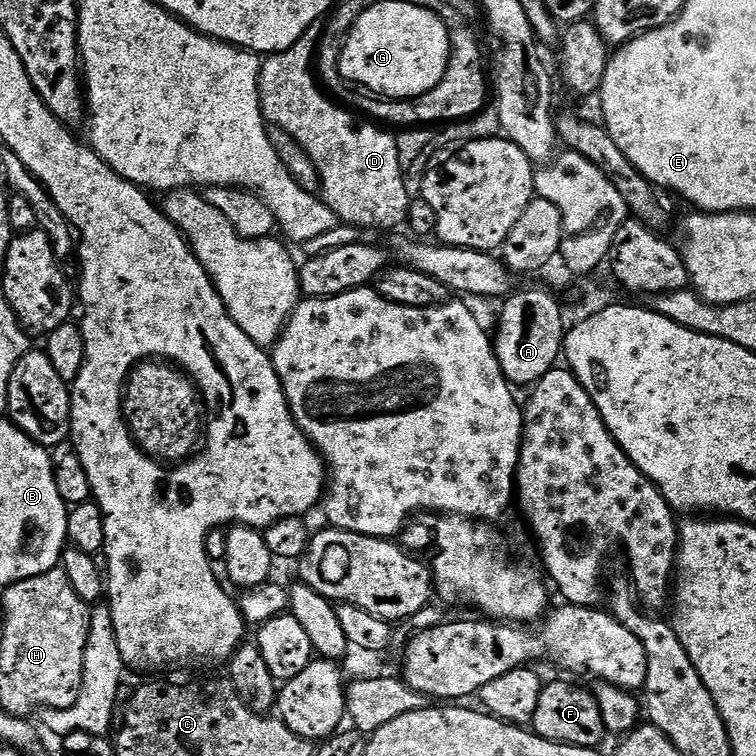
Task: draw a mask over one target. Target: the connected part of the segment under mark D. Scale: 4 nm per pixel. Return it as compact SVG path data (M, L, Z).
M319 23L309 26L302 34L302 38L298 38L298 42L294 42L294 46L290 46L281 52L273 52L261 63L260 66L260 108L264 112L264 119L269 125L275 126L288 132L302 146L302 150L312 159L316 172L320 175L318 185L319 195L322 197L324 205L330 210L334 210L337 221L353 224L356 228L392 228L395 224L403 225L408 215L409 195L406 190L406 182L402 174L402 166L398 166L398 146L396 145L396 136L391 131L385 130L381 125L375 122L369 122L367 119L361 118L357 113L349 110L347 107L341 106L337 101L329 98L323 87L318 83L317 77L314 75L314 57L317 55L318 47L316 43L320 40Z

